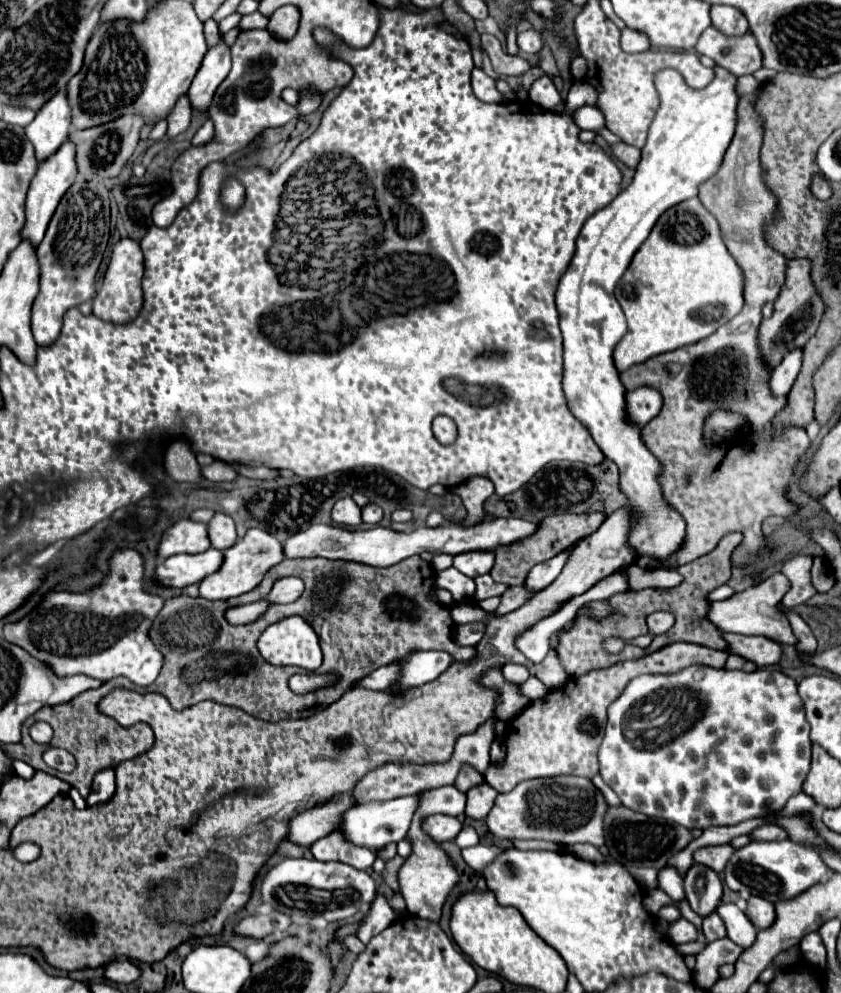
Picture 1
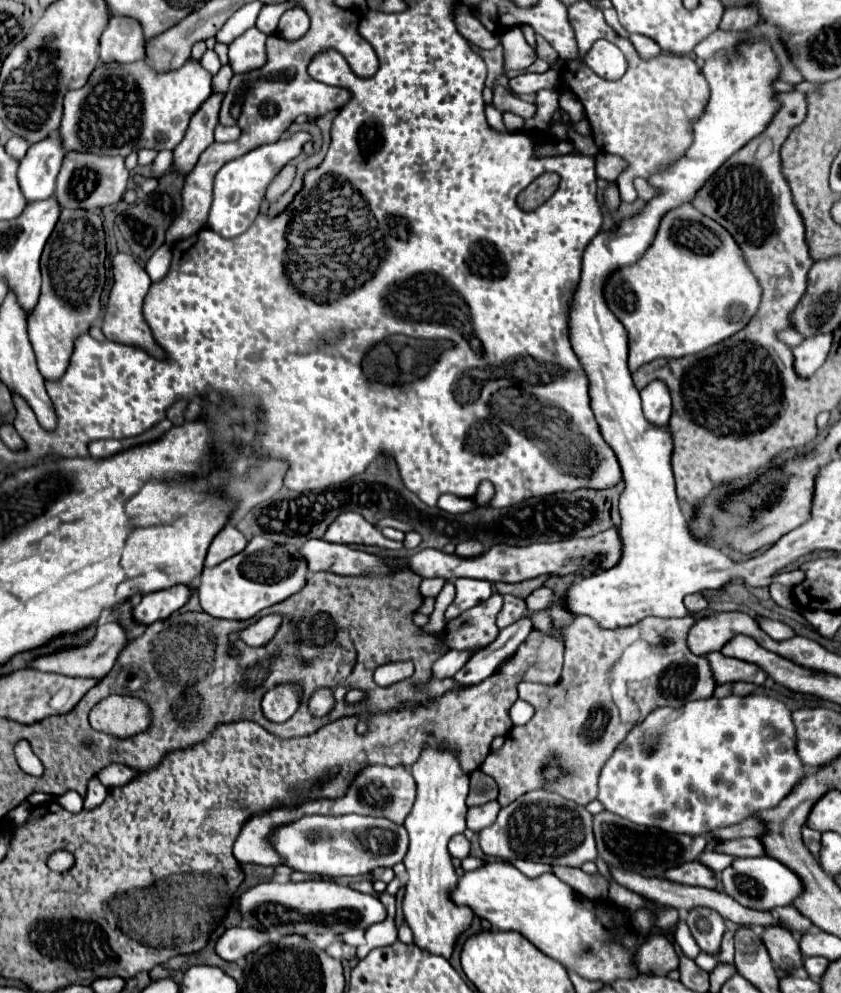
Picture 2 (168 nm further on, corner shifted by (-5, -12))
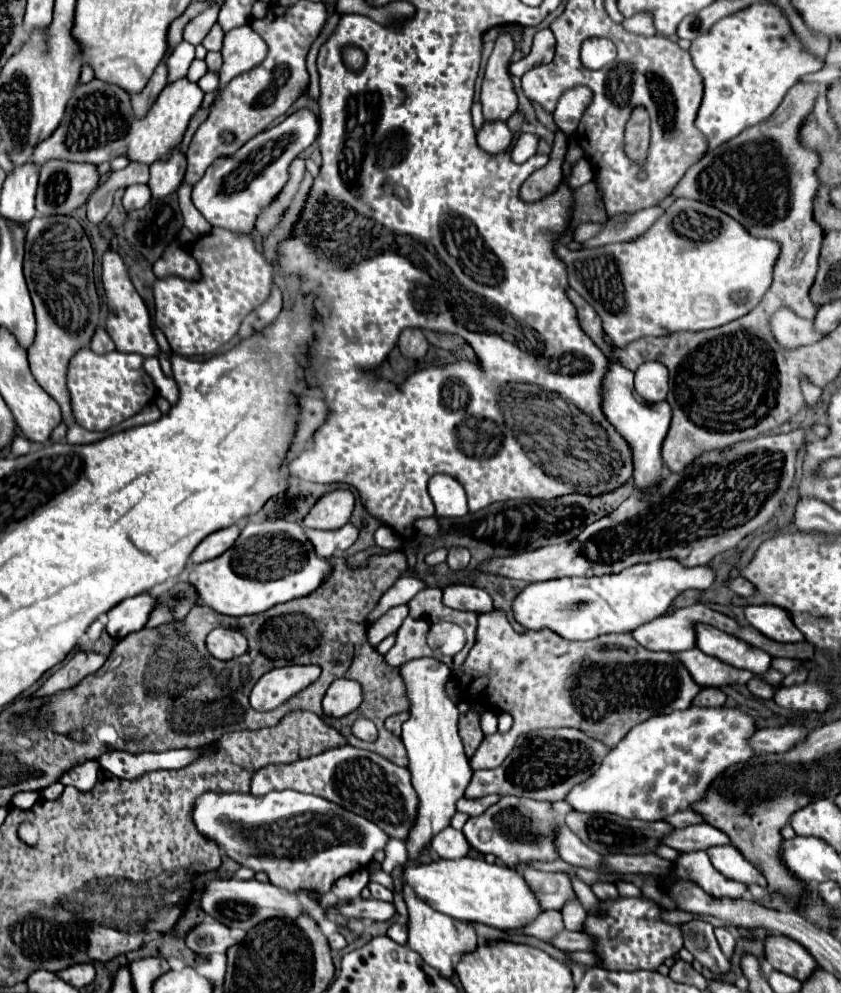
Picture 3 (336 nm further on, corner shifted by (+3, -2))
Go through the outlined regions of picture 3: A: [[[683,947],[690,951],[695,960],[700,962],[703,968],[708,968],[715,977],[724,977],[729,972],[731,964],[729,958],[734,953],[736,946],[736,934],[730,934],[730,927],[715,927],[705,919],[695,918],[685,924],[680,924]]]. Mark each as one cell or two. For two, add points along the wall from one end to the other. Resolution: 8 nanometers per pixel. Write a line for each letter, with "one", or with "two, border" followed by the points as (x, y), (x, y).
A: two, border (715, 927), (713, 930), (715, 940), (721, 951), (728, 958)

